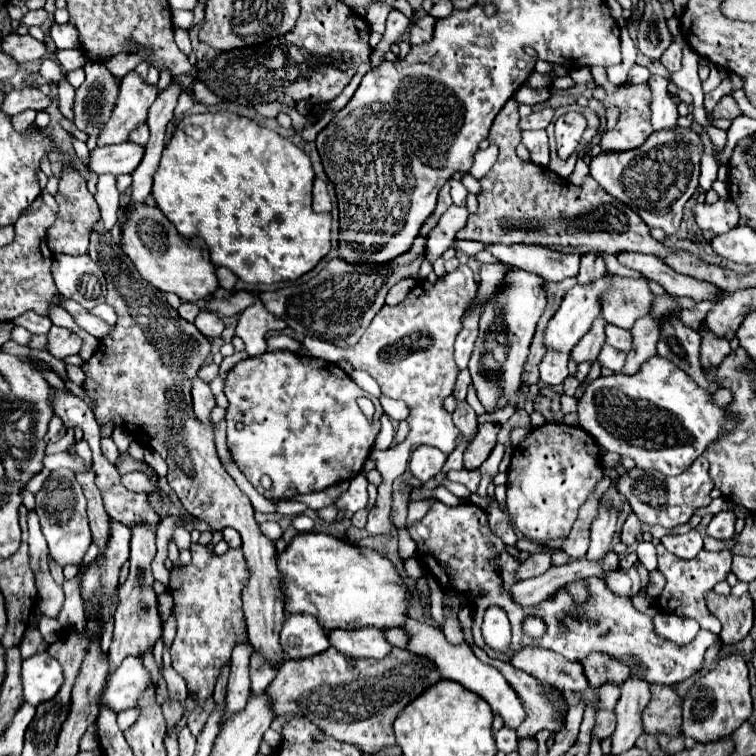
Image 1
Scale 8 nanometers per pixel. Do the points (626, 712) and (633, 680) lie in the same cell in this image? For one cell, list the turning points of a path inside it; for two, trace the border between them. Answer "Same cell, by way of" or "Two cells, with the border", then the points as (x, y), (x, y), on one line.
Same cell, by way of (631, 697)

